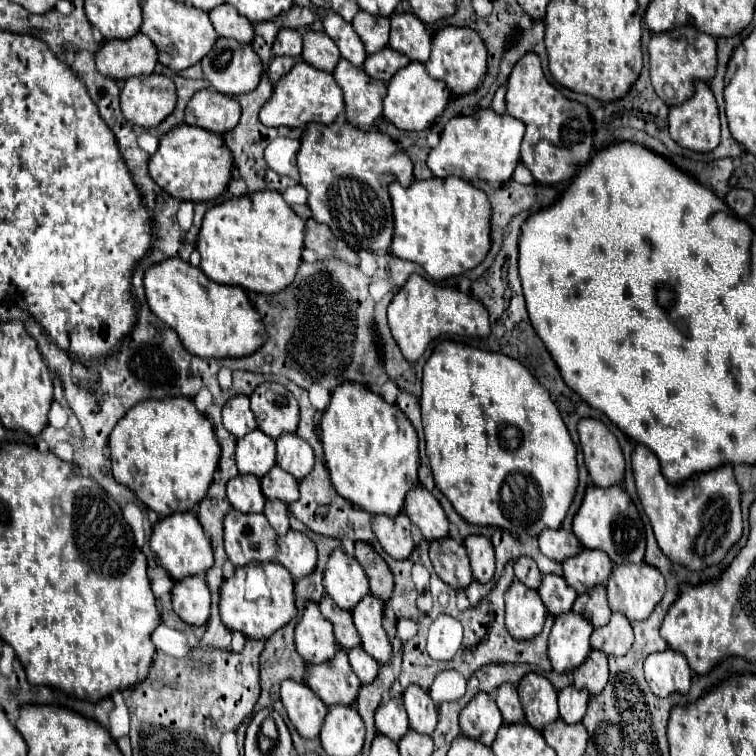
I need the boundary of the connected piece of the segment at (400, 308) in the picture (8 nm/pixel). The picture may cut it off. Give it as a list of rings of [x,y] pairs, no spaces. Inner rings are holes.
[[[411,274],[407,284],[393,296],[387,308],[387,318],[391,334],[409,362],[415,362],[427,350],[433,338],[447,332],[479,338],[489,336],[489,314],[475,296],[451,286],[435,286],[419,274]]]

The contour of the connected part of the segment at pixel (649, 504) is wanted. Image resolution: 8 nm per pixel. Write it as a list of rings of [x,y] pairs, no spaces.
[[[637,444],[631,454],[631,464],[639,500],[663,554],[667,554],[671,562],[689,570],[703,570],[707,566],[719,564],[727,550],[741,538],[743,530],[739,504],[741,488],[735,482],[733,466],[723,464],[705,474],[691,476],[681,486],[675,486],[665,480],[659,468],[659,460],[649,448]]]

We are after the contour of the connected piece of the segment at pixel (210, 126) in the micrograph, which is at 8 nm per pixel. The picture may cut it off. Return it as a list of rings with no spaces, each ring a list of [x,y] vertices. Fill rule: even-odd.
[[[211,88],[195,92],[185,108],[185,124],[199,126],[215,134],[225,134],[227,130],[231,130],[239,122],[239,116],[239,102]]]

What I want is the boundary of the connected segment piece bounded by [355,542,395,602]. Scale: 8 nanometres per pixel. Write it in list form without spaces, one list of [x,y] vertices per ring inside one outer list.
[[[355,542],[355,558],[369,576],[369,586],[371,592],[377,594],[383,602],[387,602],[393,596],[395,590],[395,580],[393,572],[385,564],[385,560],[365,542]]]

